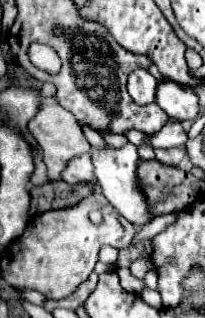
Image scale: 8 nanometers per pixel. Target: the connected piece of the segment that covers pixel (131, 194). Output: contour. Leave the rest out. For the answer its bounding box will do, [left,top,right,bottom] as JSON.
[91,144,155,226]

